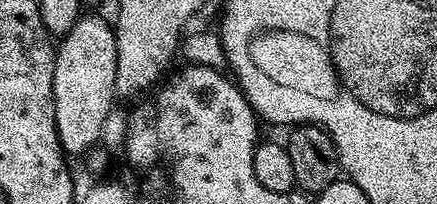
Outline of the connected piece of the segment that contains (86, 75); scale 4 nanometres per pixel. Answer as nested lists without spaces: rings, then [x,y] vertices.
[[[78,17],[75,27],[60,38],[55,49],[53,106],[61,149],[70,158],[88,154],[98,144],[115,102],[117,35],[112,24],[101,17]]]

